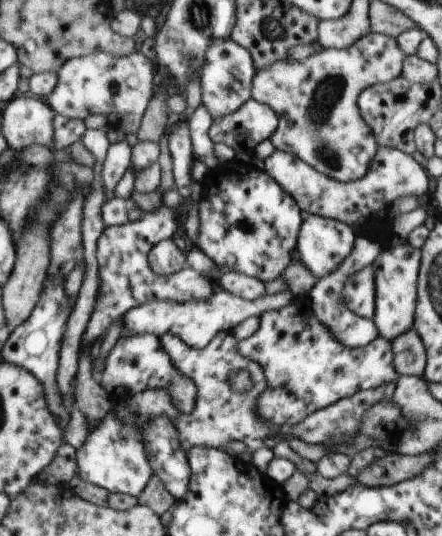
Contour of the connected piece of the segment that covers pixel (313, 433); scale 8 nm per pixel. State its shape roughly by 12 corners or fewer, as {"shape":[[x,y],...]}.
{"shape":[[394,382],[359,390],[292,425],[306,444],[343,440],[377,402],[392,402]]}

